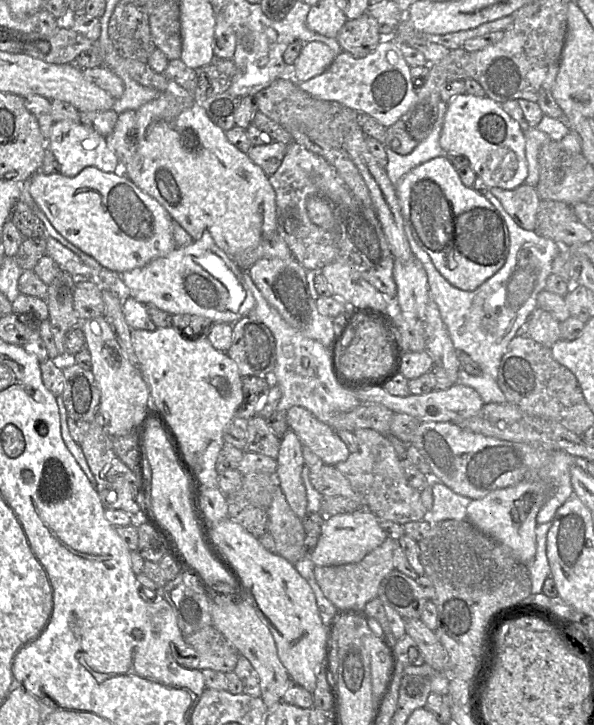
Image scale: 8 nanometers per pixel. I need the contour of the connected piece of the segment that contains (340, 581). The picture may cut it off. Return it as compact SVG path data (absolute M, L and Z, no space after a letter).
M386 538L376 549L367 554L360 562L339 566L315 566L314 576L324 595L339 612L364 612L366 604L378 597L383 579L394 570L393 553L398 540Z

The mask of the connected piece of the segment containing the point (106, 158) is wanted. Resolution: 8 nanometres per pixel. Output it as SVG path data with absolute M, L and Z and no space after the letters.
M68 120L54 122L47 147L60 164L60 173L64 176L74 177L87 166L97 167L103 172L118 172L120 170L119 160L108 148L106 138L81 122L74 123Z

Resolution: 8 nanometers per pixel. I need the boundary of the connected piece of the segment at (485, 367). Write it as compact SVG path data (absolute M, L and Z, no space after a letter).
M488 191L484 196L505 221L510 245L504 265L473 291L464 291L451 285L437 271L429 255L419 247L405 224L404 233L411 251L426 271L430 299L439 308L454 348L467 353L482 369L480 376L473 376L461 368L458 383L476 390L484 404L505 403L507 399L497 383L501 359L509 342L521 334L521 328L525 328L529 315L537 308L537 295L544 290L546 279L551 274L552 261L562 246L535 231L521 228L492 193Z

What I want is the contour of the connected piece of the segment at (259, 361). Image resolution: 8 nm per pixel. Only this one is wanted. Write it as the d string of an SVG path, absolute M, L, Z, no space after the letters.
M245 316L232 325L228 356L237 364L241 376L270 378L276 365L276 342L270 329L255 317Z

